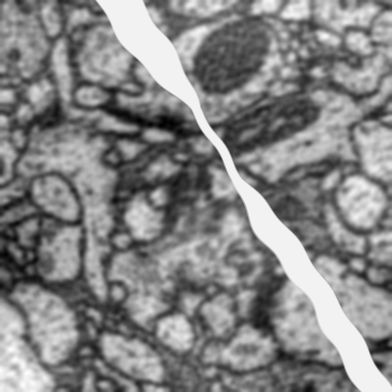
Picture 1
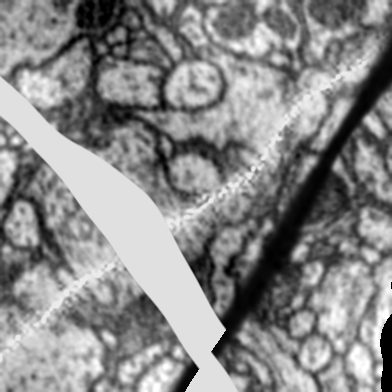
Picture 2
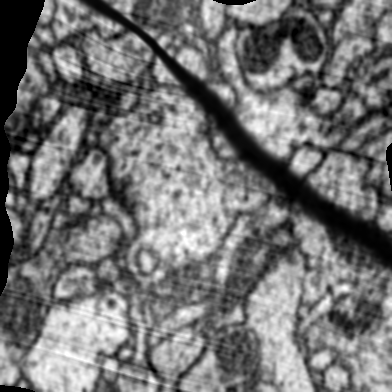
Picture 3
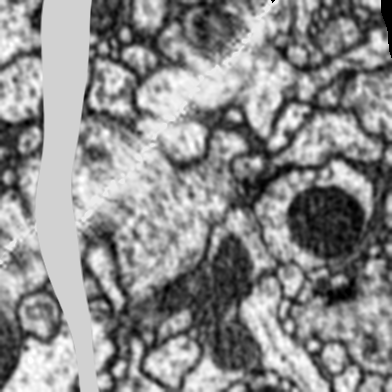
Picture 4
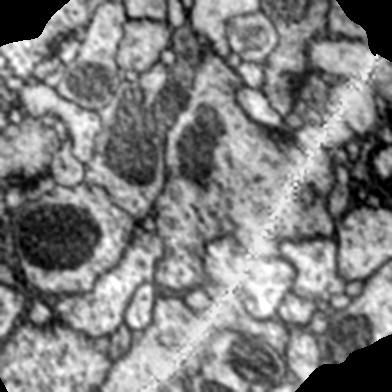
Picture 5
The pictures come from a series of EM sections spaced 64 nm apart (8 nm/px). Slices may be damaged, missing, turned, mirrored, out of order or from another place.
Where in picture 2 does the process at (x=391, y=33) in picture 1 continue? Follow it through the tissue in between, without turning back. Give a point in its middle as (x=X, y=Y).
(x=315, y=354)

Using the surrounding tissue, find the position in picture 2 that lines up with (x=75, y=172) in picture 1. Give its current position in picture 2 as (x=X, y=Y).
(x=231, y=115)

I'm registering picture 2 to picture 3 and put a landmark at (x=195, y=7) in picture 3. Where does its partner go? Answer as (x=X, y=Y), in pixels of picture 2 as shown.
(x=140, y=1)

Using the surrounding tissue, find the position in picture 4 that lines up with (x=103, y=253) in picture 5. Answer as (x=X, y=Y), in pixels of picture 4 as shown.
(x=297, y=190)

